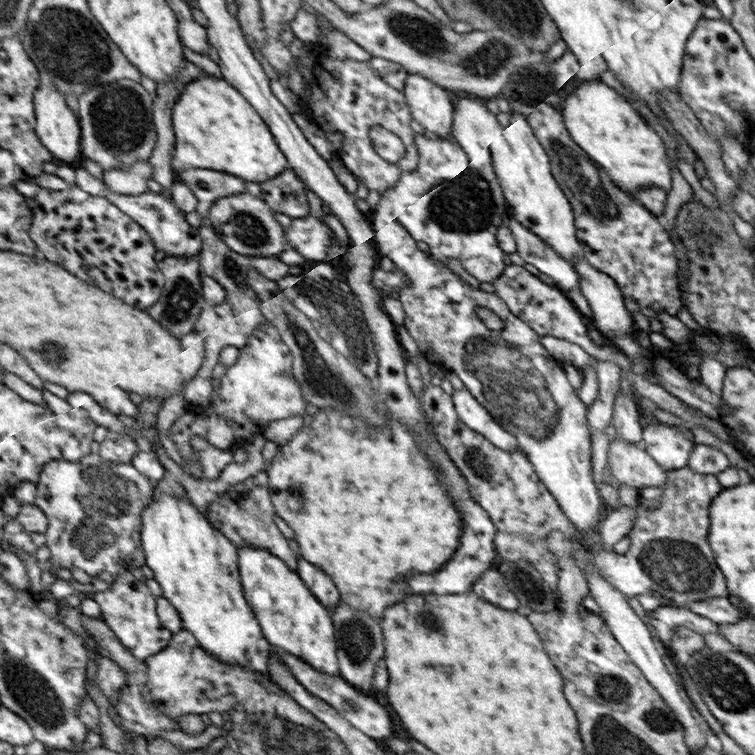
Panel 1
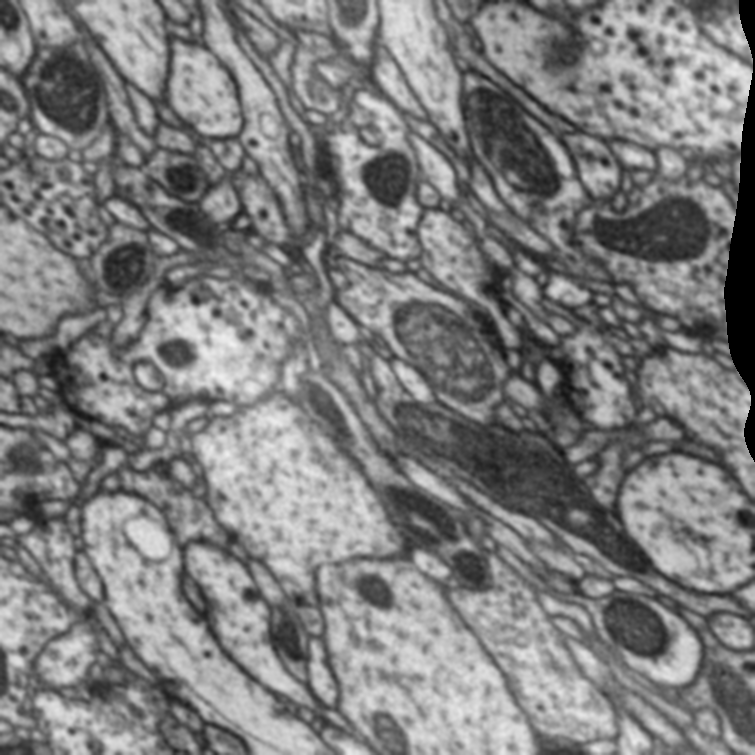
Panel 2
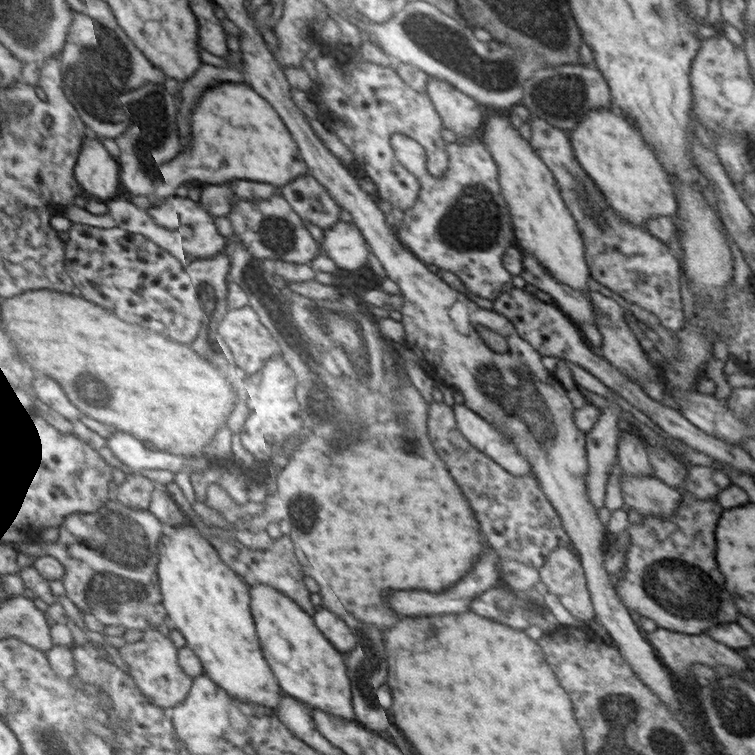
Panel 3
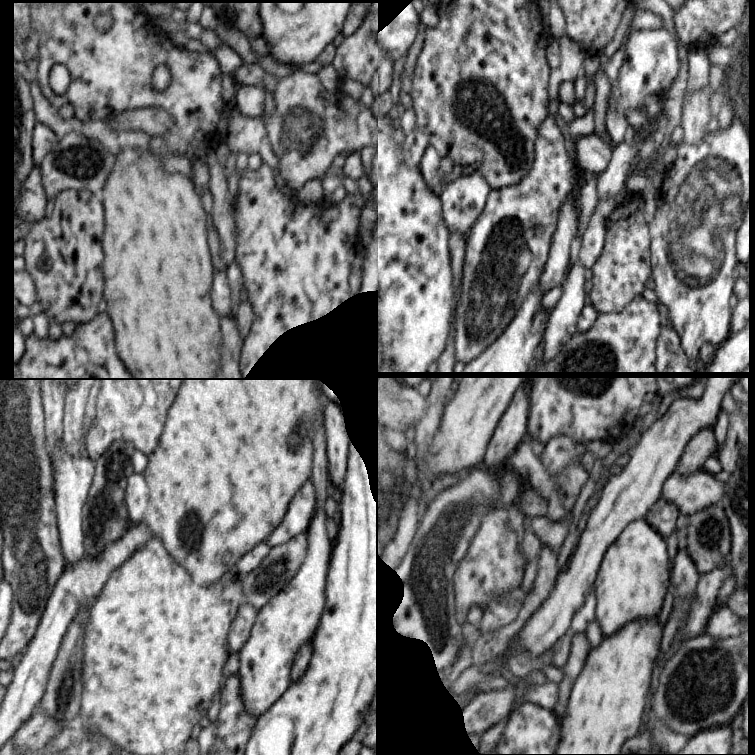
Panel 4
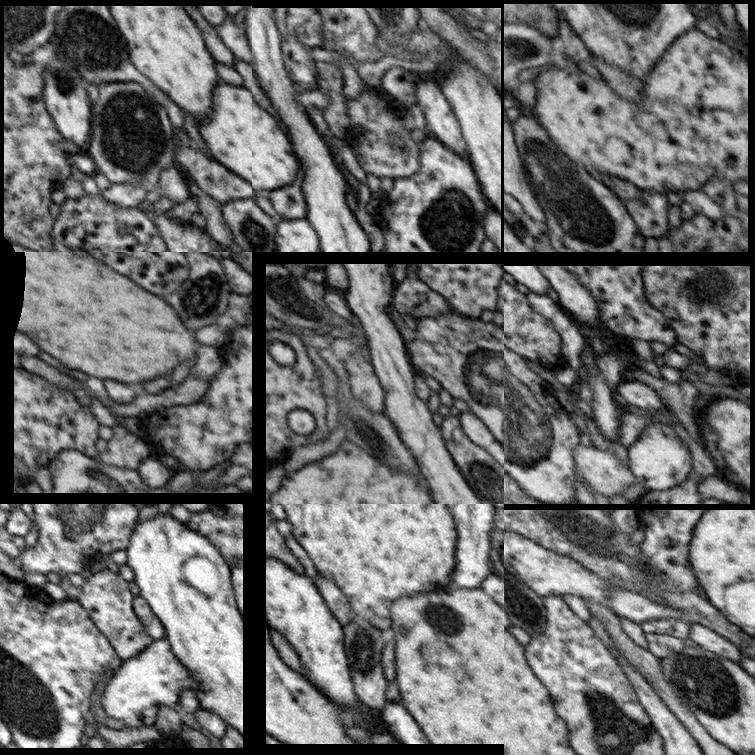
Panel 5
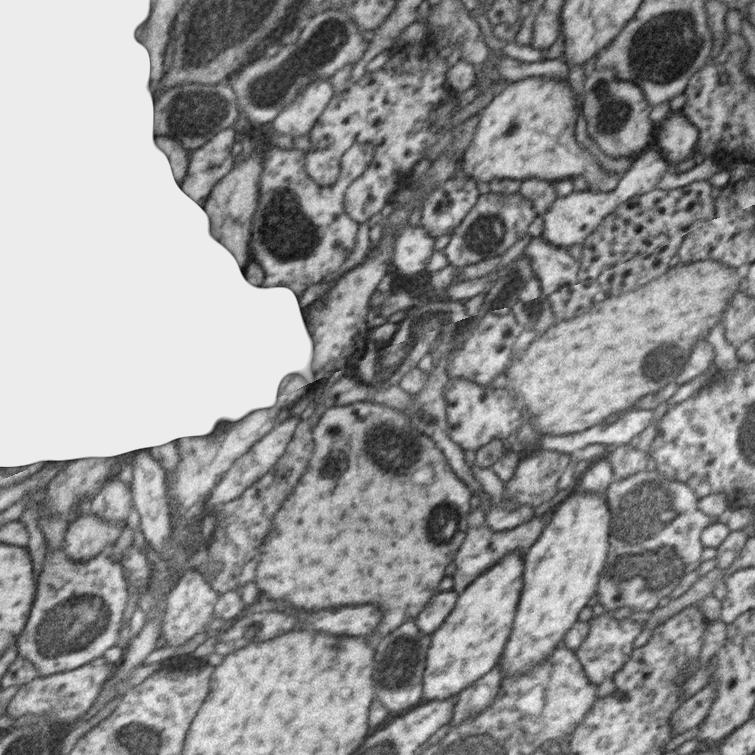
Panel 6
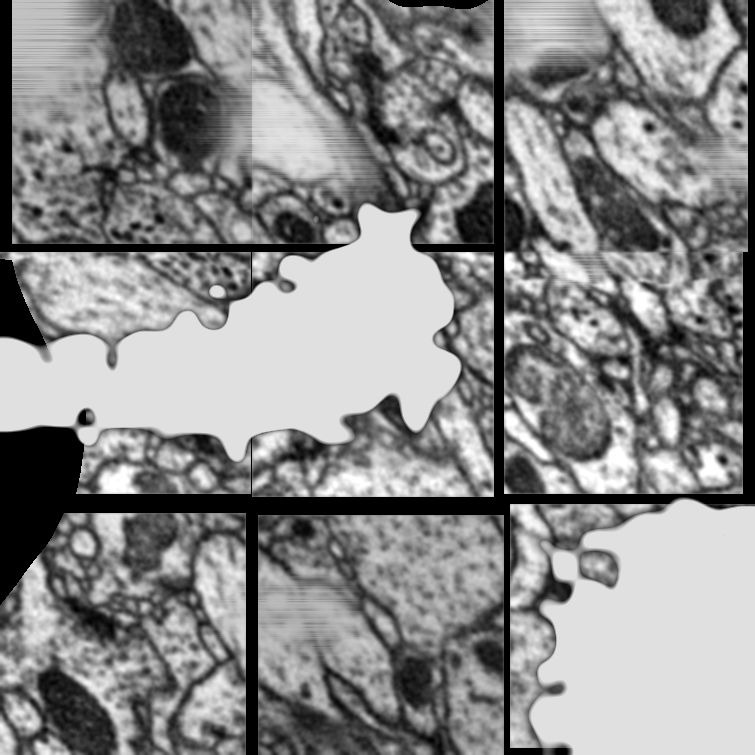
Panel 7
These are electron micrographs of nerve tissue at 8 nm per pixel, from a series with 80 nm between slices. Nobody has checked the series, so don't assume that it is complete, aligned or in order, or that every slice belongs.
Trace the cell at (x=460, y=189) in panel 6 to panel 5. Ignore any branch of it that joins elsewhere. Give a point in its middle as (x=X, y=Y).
(x=289, y=202)

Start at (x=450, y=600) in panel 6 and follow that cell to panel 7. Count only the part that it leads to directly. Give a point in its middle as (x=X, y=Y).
(x=384, y=623)

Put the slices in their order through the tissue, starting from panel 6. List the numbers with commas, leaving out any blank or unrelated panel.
6, 3, 1, 7, 5, 4, 2

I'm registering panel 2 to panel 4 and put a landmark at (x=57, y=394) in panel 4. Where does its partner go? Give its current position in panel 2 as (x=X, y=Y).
(x=558, y=555)

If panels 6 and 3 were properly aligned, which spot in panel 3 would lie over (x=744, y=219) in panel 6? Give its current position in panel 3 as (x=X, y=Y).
(x=1, y=253)

